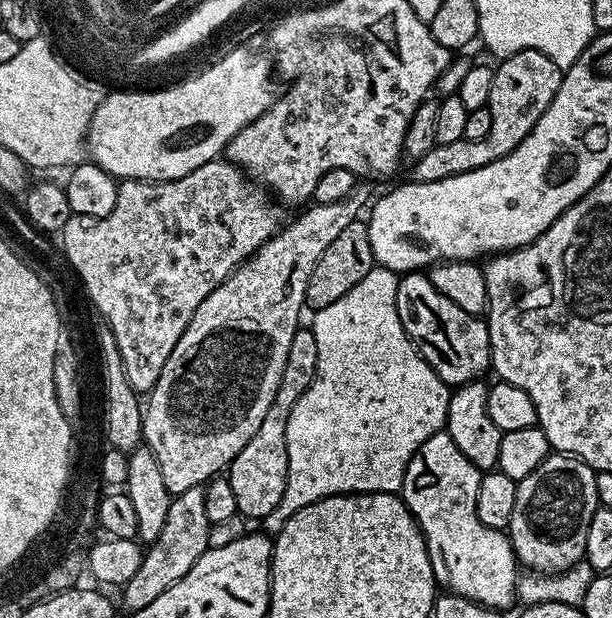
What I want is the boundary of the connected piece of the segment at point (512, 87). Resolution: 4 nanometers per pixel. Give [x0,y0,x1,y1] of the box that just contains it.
[413,50,563,182]

